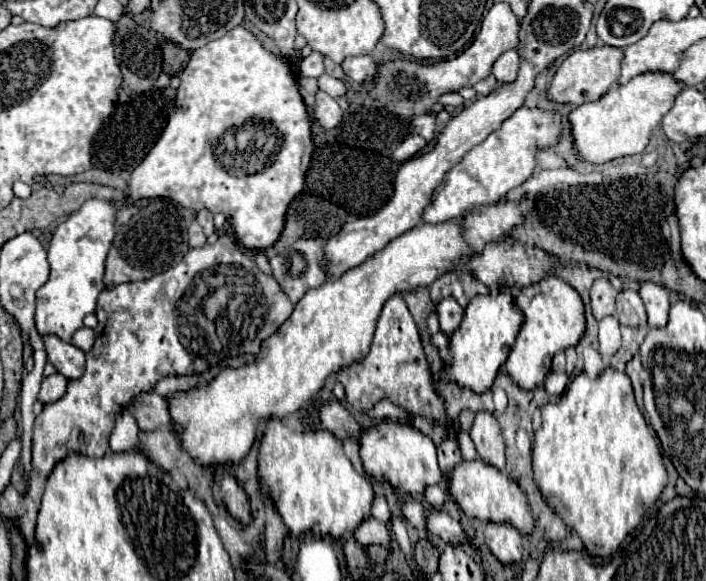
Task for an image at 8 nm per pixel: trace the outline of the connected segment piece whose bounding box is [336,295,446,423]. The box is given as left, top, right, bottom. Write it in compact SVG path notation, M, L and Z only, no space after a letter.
M394 295L386 301L376 325L370 353L362 361L340 371L336 379L344 385L346 401L354 409L370 411L380 399L390 399L414 415L432 419L436 423L446 423L444 399L432 385L432 373L424 355L422 339L402 295Z

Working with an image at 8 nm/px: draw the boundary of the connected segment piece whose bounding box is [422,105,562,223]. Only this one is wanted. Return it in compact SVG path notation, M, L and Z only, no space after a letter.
M522 105L502 127L490 133L482 143L472 147L464 159L454 165L444 181L432 193L430 205L424 209L422 219L426 223L444 223L454 217L462 217L472 205L488 205L504 197L510 189L522 185L538 167L536 153L540 149L554 147L562 133L562 119L556 111L544 111L538 107Z

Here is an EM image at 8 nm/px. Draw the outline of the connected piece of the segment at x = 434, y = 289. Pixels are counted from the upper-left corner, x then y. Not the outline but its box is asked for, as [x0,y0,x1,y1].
[430,269,488,307]

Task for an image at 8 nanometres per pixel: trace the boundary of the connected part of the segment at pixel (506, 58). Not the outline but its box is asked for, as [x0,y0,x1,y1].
[492,49,520,83]

